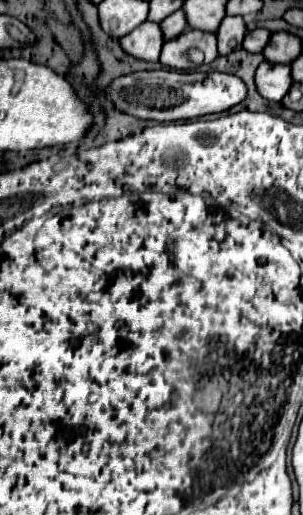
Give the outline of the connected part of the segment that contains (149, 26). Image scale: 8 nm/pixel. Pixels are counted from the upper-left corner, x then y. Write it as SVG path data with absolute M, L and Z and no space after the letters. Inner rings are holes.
M145 21L121 39L123 49L143 61L157 61L163 47L163 31L159 23Z

